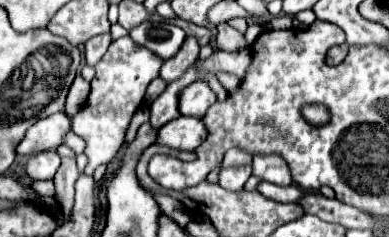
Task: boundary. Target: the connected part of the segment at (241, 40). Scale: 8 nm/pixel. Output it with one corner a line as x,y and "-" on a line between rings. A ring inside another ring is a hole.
219,24
217,26
219,34
217,34
217,42
223,50
227,52
233,52
233,50
241,50
241,48
247,48
247,40
241,32
237,32
235,28
231,28
229,24

